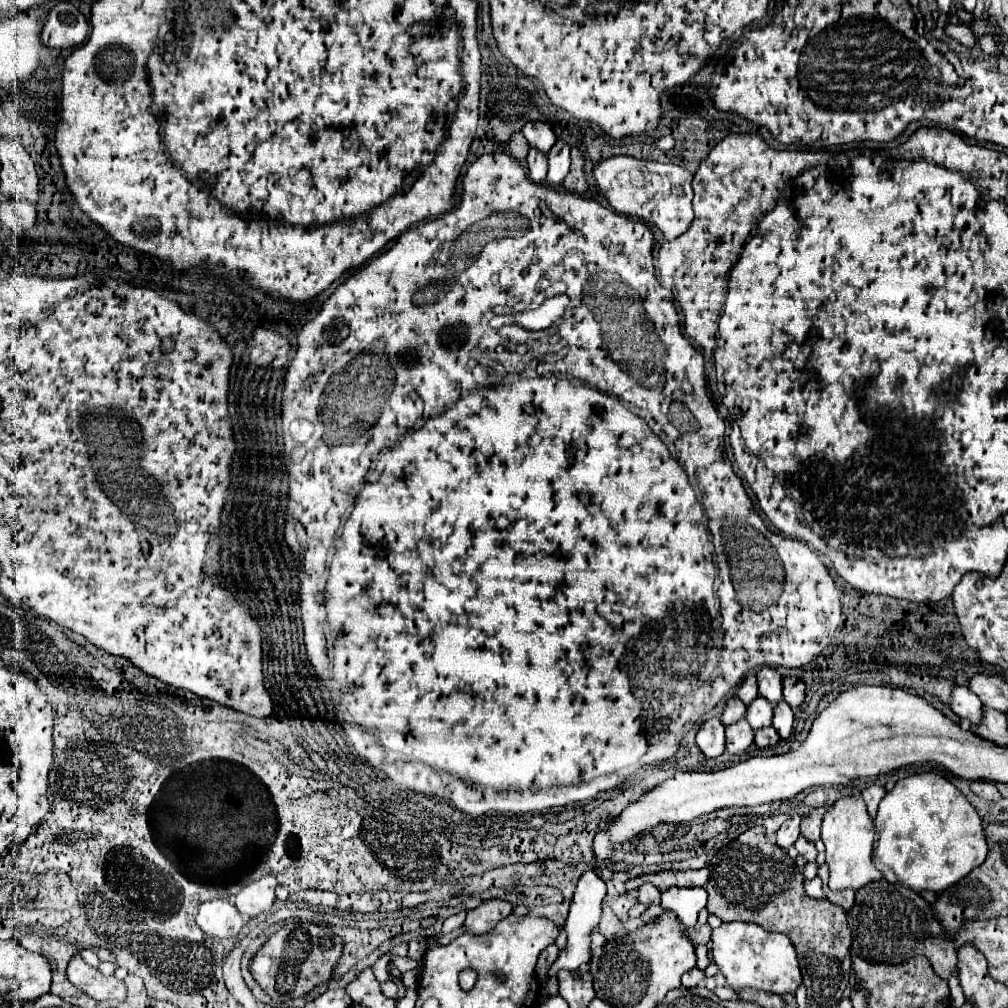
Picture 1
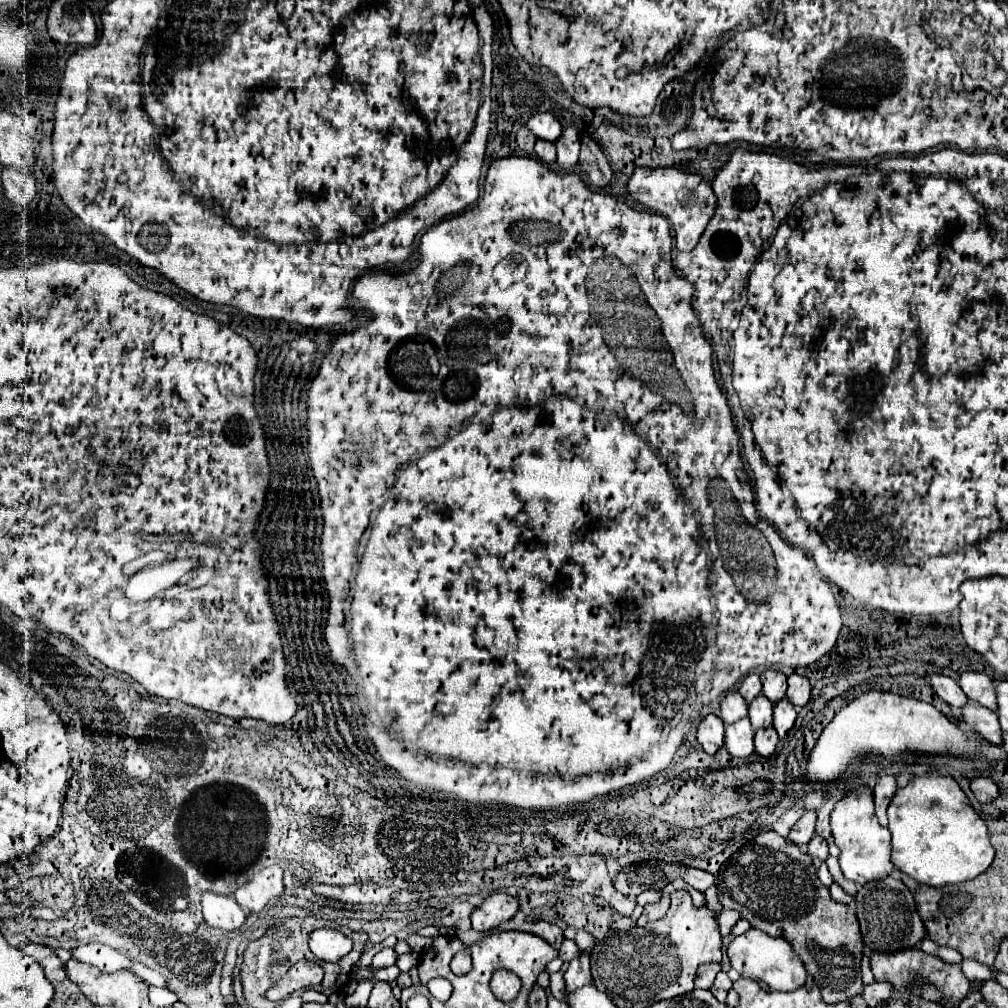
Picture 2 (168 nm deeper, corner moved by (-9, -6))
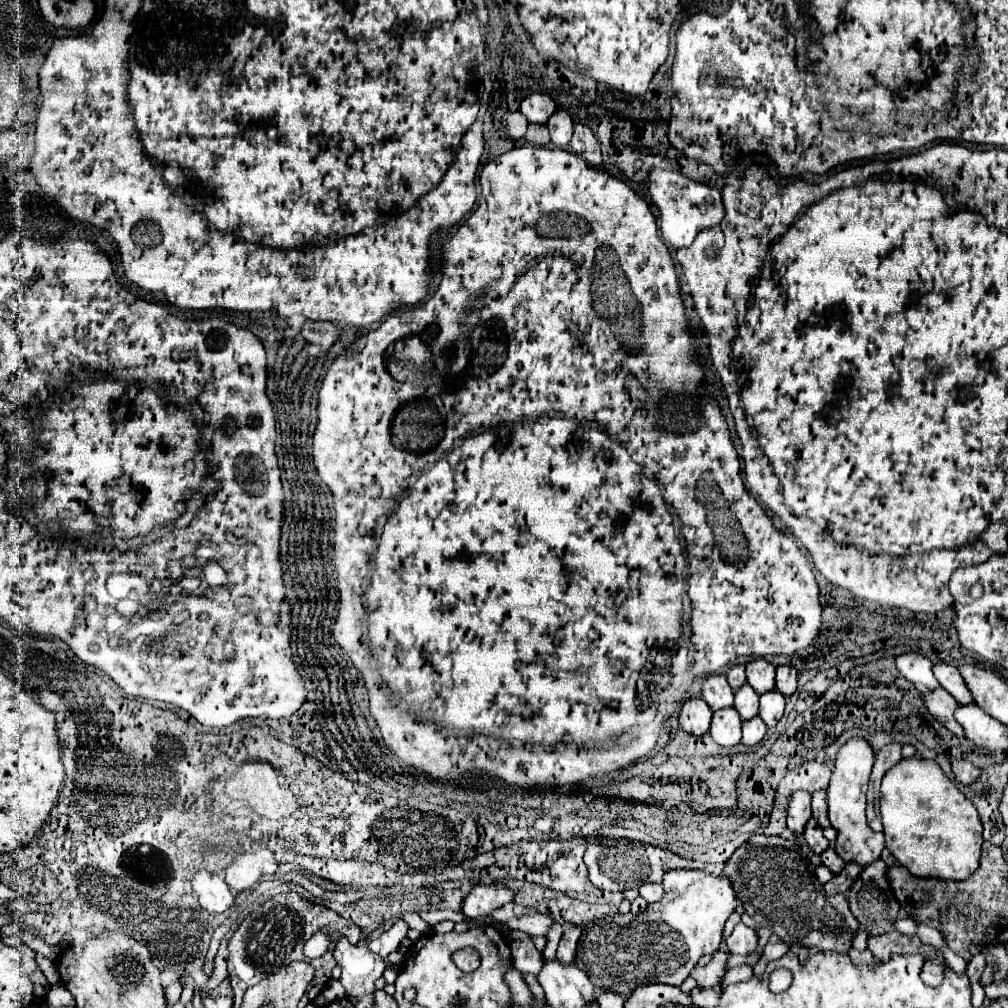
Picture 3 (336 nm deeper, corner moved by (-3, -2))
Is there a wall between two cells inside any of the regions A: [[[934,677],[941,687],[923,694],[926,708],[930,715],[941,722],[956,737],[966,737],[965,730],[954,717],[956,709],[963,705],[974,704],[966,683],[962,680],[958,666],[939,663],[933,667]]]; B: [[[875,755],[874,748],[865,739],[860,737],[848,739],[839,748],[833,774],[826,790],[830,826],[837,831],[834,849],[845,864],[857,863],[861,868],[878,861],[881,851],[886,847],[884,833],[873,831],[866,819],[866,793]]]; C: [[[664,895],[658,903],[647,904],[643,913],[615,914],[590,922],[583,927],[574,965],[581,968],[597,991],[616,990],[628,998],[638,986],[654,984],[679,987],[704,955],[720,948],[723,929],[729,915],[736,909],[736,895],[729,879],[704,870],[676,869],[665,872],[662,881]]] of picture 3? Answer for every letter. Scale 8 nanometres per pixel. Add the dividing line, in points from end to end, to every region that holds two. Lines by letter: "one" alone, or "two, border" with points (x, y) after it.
A: two, border (940, 687), (944, 688), (961, 705)
B: one
C: one

